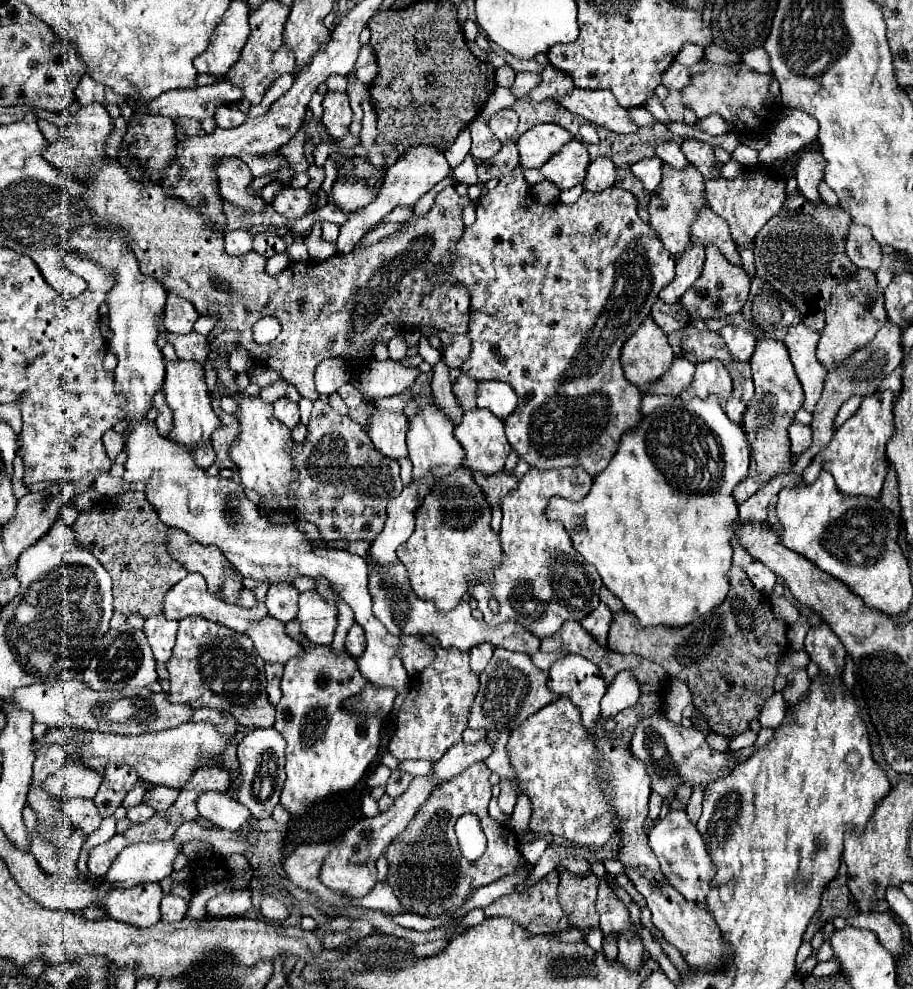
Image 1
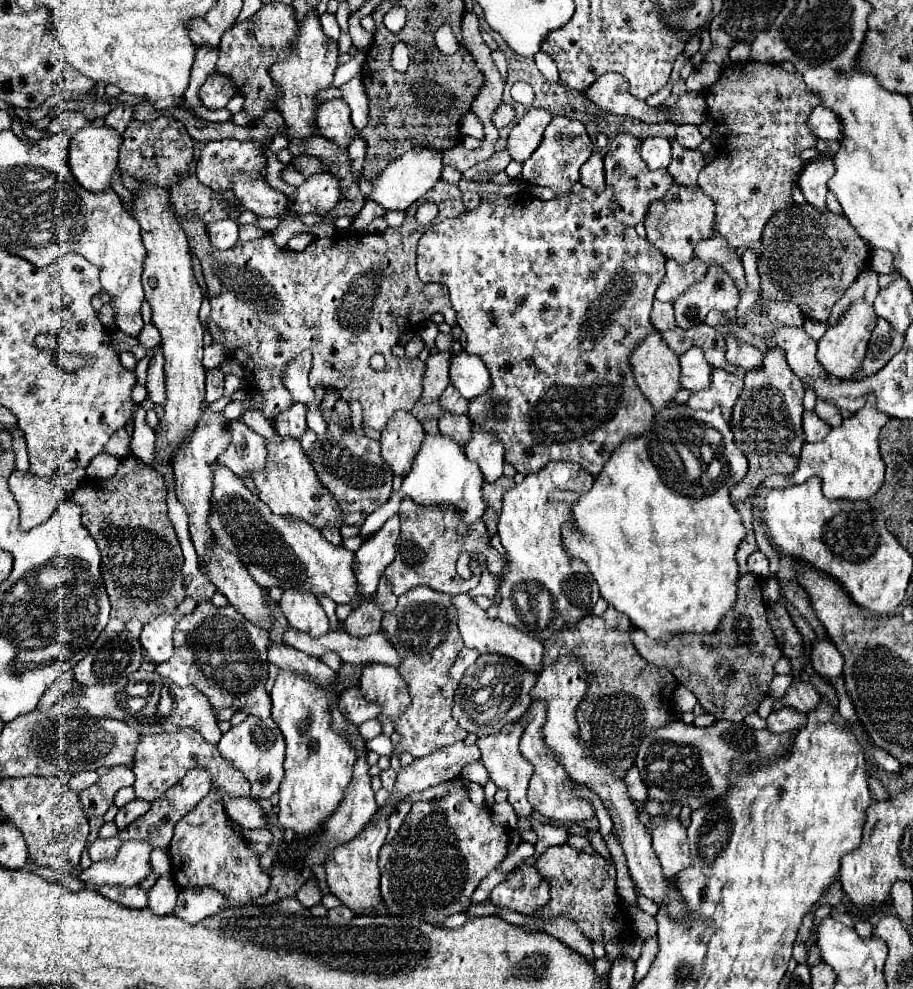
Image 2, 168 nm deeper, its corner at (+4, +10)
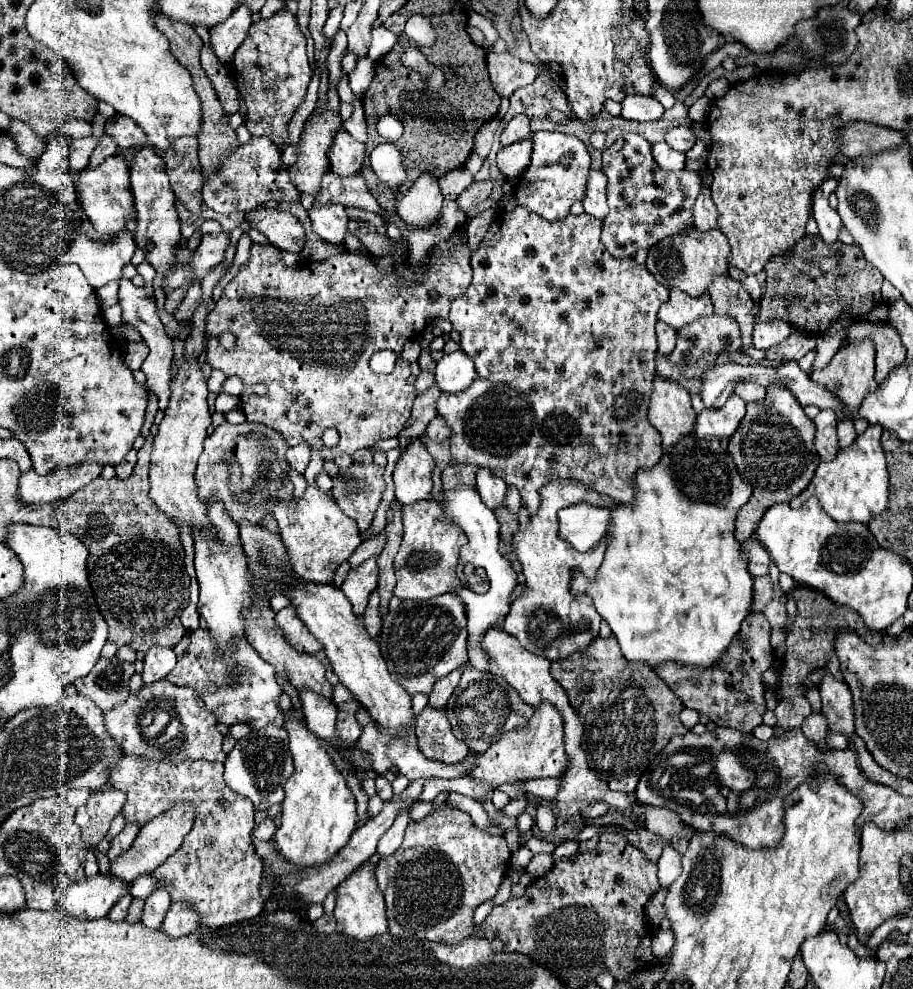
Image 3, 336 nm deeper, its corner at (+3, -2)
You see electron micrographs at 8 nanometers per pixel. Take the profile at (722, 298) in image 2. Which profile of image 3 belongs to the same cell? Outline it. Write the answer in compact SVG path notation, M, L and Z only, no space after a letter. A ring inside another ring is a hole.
M711 315L683 327L677 335L675 351L667 359L671 363L697 363L705 353L735 353L739 347L741 337L735 319Z

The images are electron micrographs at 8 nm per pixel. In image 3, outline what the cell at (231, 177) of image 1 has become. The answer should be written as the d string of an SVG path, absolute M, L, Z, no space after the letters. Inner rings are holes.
M257 207L247 213L247 221L265 233L277 249L291 251L291 253L301 253L307 237L305 229L299 223L295 215L289 211L277 211L277 209L267 209L267 207Z

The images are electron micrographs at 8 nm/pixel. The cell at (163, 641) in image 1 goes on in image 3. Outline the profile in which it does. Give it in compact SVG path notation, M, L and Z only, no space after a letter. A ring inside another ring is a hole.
M151 647L147 651L143 663L145 663L145 667L141 671L143 685L151 685L151 683L163 679L165 675L169 675L169 671L175 667L177 659L169 647Z

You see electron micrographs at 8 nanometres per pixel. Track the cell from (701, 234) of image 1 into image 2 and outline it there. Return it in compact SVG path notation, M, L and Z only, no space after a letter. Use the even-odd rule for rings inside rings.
M712 231L708 239L700 239L694 255L704 263L718 263L720 267L724 267L740 291L746 287L740 255L732 251L732 247L728 247L728 241L718 231Z

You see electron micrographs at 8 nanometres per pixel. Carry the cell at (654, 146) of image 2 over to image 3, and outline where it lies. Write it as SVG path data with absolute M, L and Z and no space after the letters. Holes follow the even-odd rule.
M665 141L653 145L653 157L663 171L681 171L685 167L685 153L673 151Z

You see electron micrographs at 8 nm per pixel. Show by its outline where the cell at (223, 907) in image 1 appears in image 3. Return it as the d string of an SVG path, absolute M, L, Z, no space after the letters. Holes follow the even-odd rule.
M171 903L165 919L163 919L163 933L173 937L183 937L193 933L199 927L199 915L187 903Z

